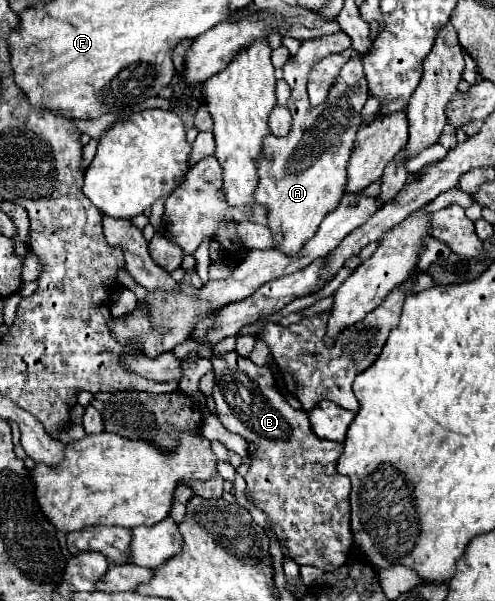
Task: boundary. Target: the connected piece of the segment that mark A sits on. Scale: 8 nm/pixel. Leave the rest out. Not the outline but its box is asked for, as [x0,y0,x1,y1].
[255,35,369,255]

